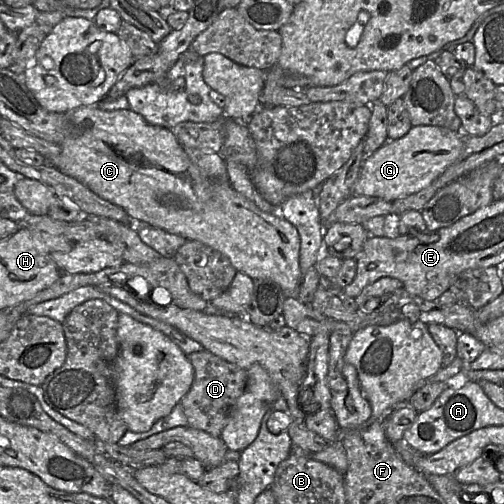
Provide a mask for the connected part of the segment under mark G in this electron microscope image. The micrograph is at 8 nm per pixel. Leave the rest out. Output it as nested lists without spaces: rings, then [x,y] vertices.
[[[434,125],[412,126],[401,138],[387,140],[368,156],[354,185],[353,195],[371,196],[394,202],[429,187],[461,155],[466,136]]]

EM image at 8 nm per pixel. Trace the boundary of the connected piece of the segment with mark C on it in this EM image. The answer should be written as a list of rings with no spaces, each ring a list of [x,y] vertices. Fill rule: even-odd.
[[[82,106],[65,113],[69,119],[69,135],[60,143],[62,155],[59,157],[58,167],[62,173],[71,176],[92,190],[103,199],[123,208],[134,224],[146,224],[160,228],[166,232],[180,235],[187,240],[199,241],[225,255],[237,271],[245,273],[253,280],[265,279],[276,283],[286,297],[298,297],[302,281],[300,269],[300,236],[298,230],[278,212],[268,213],[260,210],[252,201],[237,192],[229,180],[218,180],[208,177],[194,164],[183,146],[177,141],[171,129],[149,124],[140,114],[130,109],[102,110],[98,106]]]

